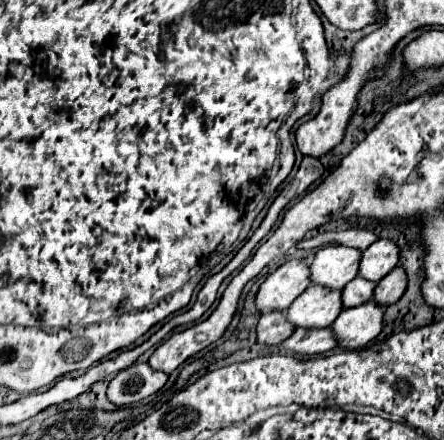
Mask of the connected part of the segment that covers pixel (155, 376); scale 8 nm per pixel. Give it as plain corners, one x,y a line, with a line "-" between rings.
135,363
113,377
107,389
107,399
119,407
131,405
157,393
167,379
167,373
155,371
147,363

